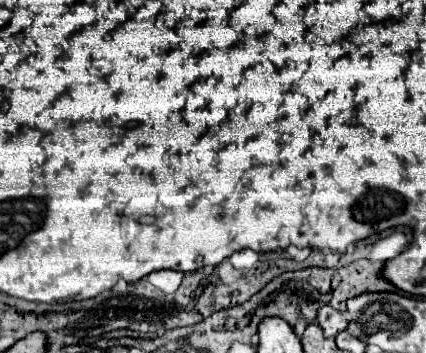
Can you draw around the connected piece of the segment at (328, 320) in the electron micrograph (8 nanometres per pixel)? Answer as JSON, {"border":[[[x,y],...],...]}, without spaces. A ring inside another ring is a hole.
{"border":[[[322,306],[322,308],[318,310],[318,324],[320,324],[320,328],[326,332],[326,336],[336,336],[338,332],[346,330],[348,318],[346,318],[342,312],[334,310],[334,308]]]}

